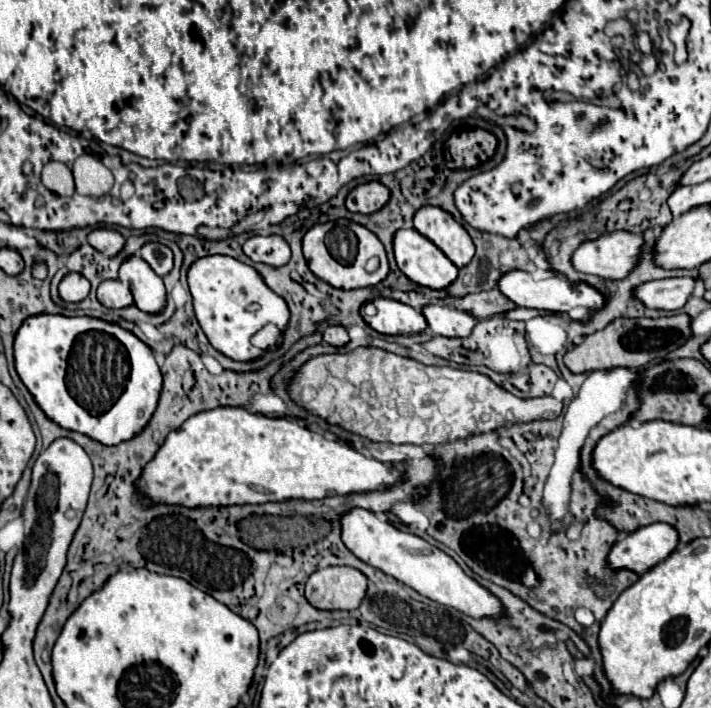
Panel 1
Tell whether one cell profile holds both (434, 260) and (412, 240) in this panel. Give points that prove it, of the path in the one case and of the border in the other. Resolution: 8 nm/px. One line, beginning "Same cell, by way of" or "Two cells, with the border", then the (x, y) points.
Same cell, by way of (424, 249)

